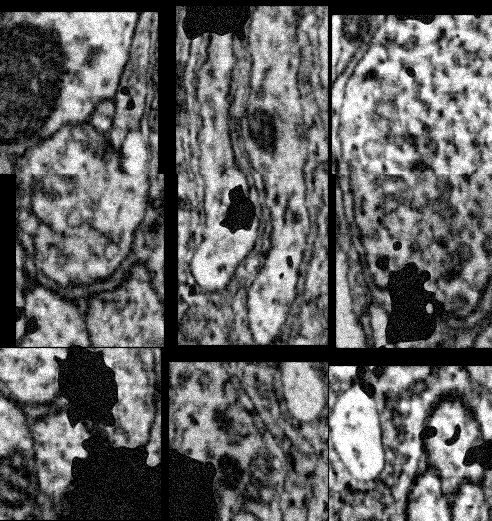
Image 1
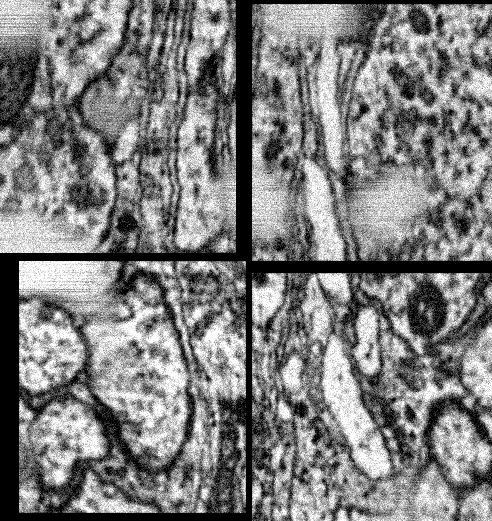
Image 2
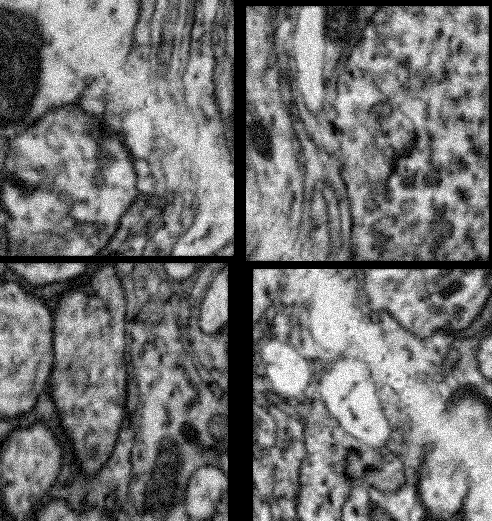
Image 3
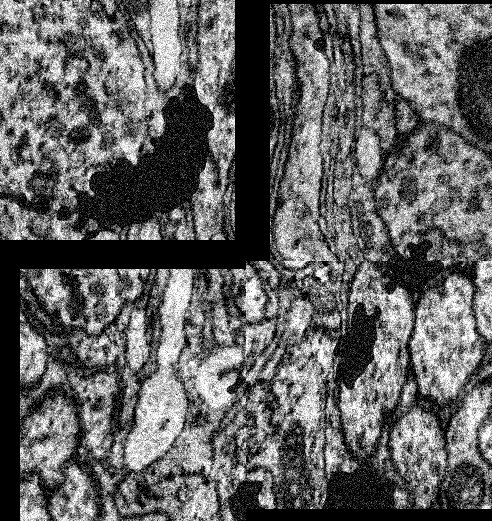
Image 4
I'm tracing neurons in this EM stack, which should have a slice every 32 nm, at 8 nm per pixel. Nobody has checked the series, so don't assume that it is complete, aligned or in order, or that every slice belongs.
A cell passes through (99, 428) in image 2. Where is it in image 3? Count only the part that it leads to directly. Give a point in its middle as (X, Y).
(29, 464)

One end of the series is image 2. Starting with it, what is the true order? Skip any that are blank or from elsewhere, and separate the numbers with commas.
2, 4, 3, 1

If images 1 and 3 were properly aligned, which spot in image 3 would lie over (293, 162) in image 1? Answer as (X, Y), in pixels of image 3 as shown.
(293, 177)

